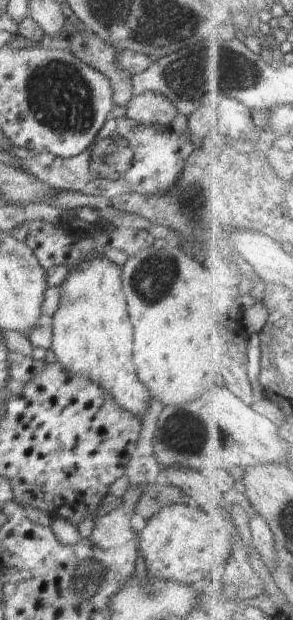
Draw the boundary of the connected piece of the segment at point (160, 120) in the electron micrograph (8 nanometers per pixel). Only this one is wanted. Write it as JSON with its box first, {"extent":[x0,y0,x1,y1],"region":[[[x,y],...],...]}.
{"extent":[125,92,179,127],"region":[[[152,92],[134,95],[125,107],[126,117],[138,122],[138,124],[148,126],[168,127],[179,113],[170,100],[160,94],[152,94]]]}

